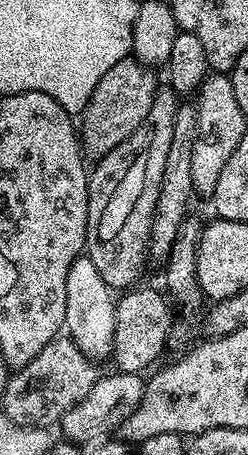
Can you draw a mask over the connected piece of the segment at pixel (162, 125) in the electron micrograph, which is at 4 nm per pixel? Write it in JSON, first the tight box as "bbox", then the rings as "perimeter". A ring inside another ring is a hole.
{"bbox":[85,87,180,291],"perimeter":[[[160,87],[152,99],[152,107],[148,115],[144,115],[144,123],[124,139],[124,143],[117,145],[108,155],[104,155],[89,170],[86,186],[88,187],[88,227],[86,228],[85,252],[100,271],[104,283],[114,291],[126,291],[139,284],[138,277],[142,277],[144,270],[138,265],[120,265],[120,261],[112,261],[110,247],[104,247],[108,239],[112,239],[126,219],[128,211],[136,211],[134,201],[136,195],[148,195],[142,191],[142,175],[146,167],[146,151],[148,145],[156,145],[156,153],[168,151],[172,143],[172,123],[176,123],[176,111],[180,104],[179,94],[169,87]]]}

